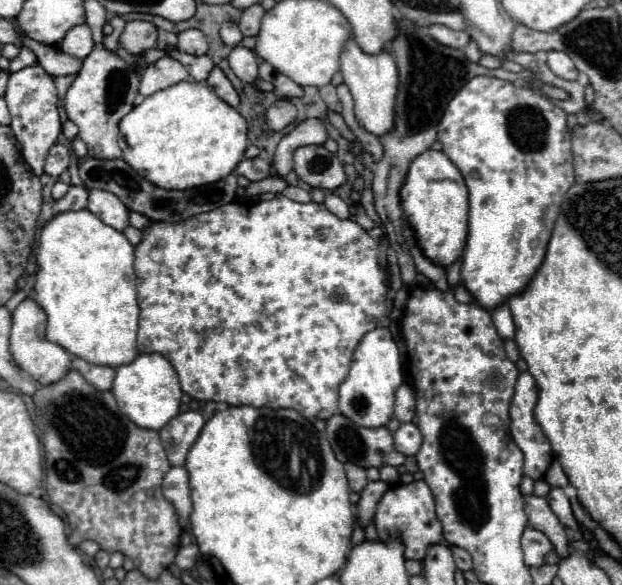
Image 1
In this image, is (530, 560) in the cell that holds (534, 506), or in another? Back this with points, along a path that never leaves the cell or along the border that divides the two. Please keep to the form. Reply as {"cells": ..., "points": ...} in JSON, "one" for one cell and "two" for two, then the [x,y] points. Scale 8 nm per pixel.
{"cells":"two","points":[[528,525],[545,534],[553,543],[554,551]]}

